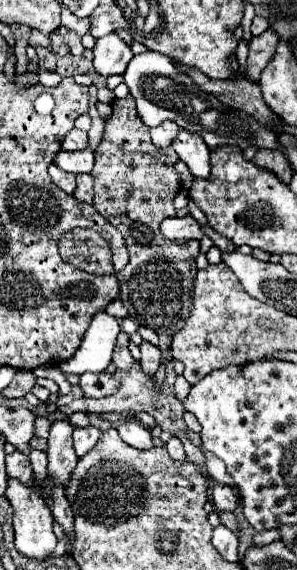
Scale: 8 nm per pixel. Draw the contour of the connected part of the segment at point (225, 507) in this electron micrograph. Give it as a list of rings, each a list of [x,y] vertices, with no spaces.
[[[213,484],[211,498],[213,498],[215,510],[221,510],[221,512],[233,512],[237,506],[237,498],[235,498],[233,490],[225,484]]]

